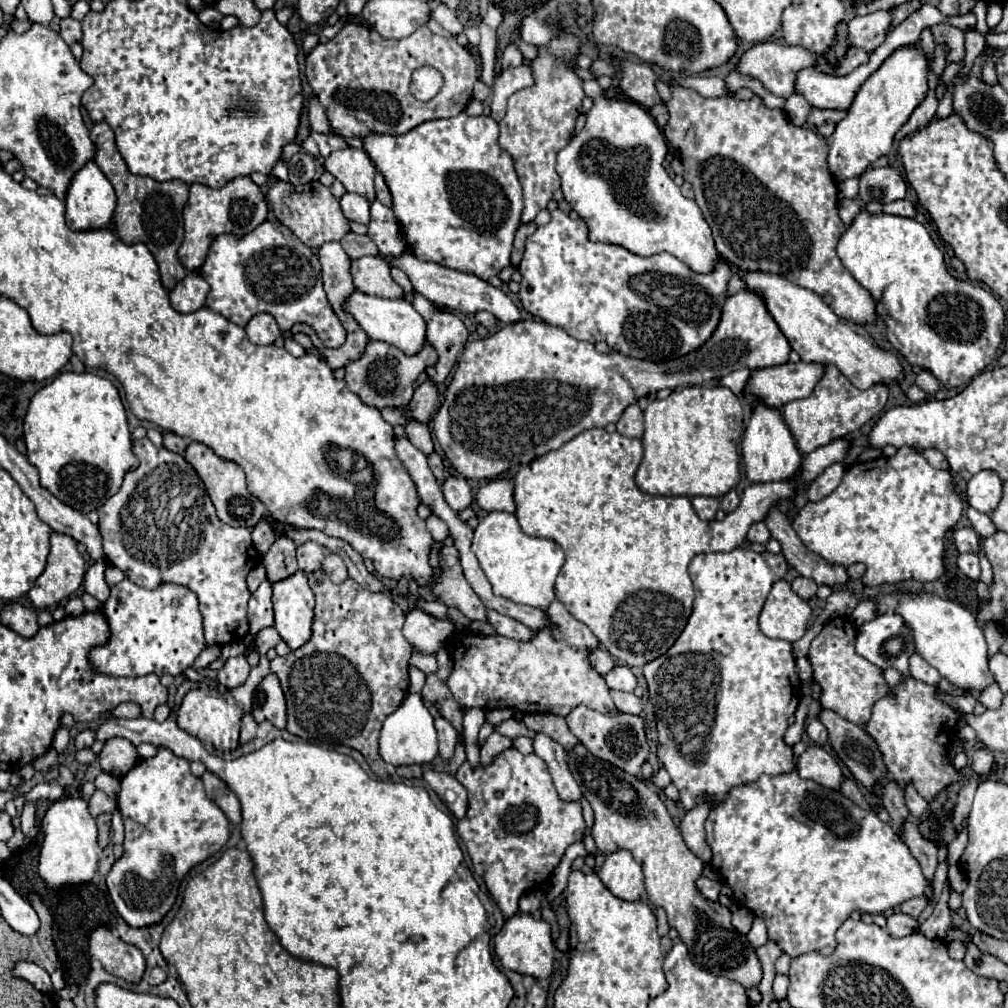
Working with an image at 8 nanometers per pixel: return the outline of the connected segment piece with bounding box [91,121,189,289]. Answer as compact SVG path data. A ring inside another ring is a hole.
M99 121L93 125L91 139L97 143L95 163L105 173L105 177L111 181L111 185L115 187L115 193L117 193L115 227L117 227L119 239L127 245L145 243L159 265L163 287L173 289L175 283L179 283L187 275L185 267L181 265L181 261L177 257L177 249L183 243L183 215L181 213L187 203L189 185L181 183L179 179L161 183L161 181L149 179L149 177L133 175L127 169L121 153L117 151L113 129L105 121Z

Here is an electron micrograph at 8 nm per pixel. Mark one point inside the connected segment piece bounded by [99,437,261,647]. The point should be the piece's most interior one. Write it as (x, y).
(144, 527)

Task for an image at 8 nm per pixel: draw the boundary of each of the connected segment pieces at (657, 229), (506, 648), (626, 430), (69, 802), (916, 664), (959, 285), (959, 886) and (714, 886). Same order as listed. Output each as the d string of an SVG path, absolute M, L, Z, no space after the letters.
M585 81L583 89L585 95L593 99L593 107L587 115L583 131L575 135L565 149L557 153L557 173L561 177L561 189L565 193L565 199L581 215L581 219L587 221L591 241L621 245L631 253L643 257L667 251L697 273L713 271L721 255L715 249L711 229L703 219L703 213L697 203L693 199L683 197L681 189L663 169L667 143L663 131L655 125L655 119L645 107L635 101L605 97L597 81Z
M553 601L547 609L555 629L535 633L533 641L519 643L501 635L469 635L455 649L457 663L447 677L447 687L465 709L499 709L509 707L521 713L553 713L565 717L573 707L585 705L603 715L619 715L605 679L593 671L587 655L599 647L591 629L577 621L561 601Z
M633 403L623 411L621 419L617 421L617 431L627 437L643 437L643 411L639 409L639 405Z
M67 797L55 801L41 821L41 833L43 843L39 851L39 875L49 887L57 889L59 885L87 883L93 879L101 849L97 845L95 819L87 811L87 803L81 797Z
M917 653L911 655L909 659L909 671L911 671L911 677L923 681L923 683L929 683L929 685L939 685L939 671L933 669L929 663L925 663Z
M861 211L839 239L837 253L855 281L875 297L879 307L877 313L887 325L889 343L911 365L931 371L945 385L945 389L967 385L977 373L993 363L1003 343L1003 331L1007 329L1007 317L1001 303L983 285L955 279L947 271L943 253L921 223L907 217Z
M953 865L948 868L947 879L949 879L953 891L957 891L957 893L963 893L965 891L967 883L965 883L965 875L963 875L959 865Z
M699 877L699 879L697 879L697 889L699 889L707 899L717 901L719 889L721 889L721 881L709 879L709 877Z

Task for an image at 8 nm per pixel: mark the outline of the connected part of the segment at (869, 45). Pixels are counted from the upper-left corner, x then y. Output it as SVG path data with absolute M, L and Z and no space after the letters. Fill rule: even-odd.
M875 11L869 15L857 15L847 23L847 27L849 27L847 43L851 47L875 51L885 41L891 29L891 13Z

